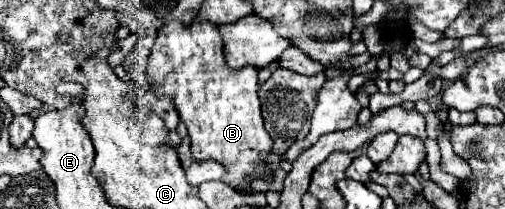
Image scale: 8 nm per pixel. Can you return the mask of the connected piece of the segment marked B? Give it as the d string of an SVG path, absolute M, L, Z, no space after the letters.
M191 21L189 25L185 23L165 23L159 33L157 41L151 49L149 55L149 65L147 65L147 75L151 77L153 83L159 85L159 93L171 95L175 101L175 107L179 111L181 121L189 129L191 137L191 153L193 159L215 159L227 167L227 177L223 183L231 185L233 189L241 193L251 193L247 179L255 175L265 175L265 179L271 179L273 173L267 173L267 165L261 163L259 153L261 151L271 151L273 139L263 127L263 117L261 117L261 103L259 103L259 79L257 79L257 69L255 67L243 67L243 69L231 69L225 63L225 53L223 53L223 39L219 33L219 25L209 23L209 21Z

